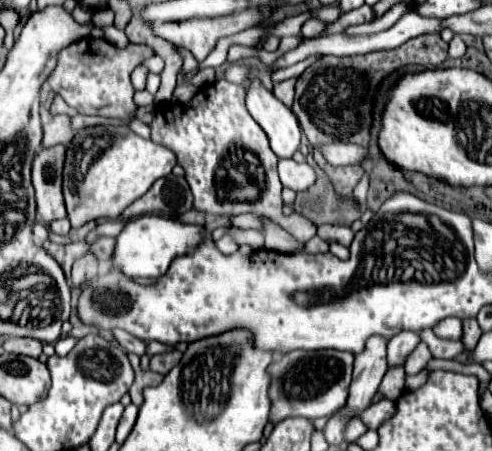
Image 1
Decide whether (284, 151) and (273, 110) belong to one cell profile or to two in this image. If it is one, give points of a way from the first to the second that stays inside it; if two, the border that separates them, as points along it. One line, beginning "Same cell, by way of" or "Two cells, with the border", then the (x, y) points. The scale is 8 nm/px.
Same cell, by way of (283, 132)

